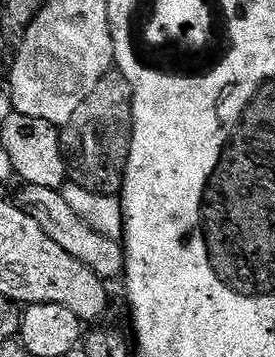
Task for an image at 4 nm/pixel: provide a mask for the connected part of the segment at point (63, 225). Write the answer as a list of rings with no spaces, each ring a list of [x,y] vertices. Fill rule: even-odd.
[[[32,184],[20,189],[18,203],[31,215],[33,222],[37,222],[37,226],[41,226],[41,230],[45,230],[45,234],[49,234],[49,238],[53,238],[53,242],[57,242],[61,250],[65,250],[65,254],[73,254],[77,262],[92,268],[104,282],[112,282],[111,280],[118,276],[120,279],[124,275],[125,253],[122,243],[113,238],[105,238],[105,234],[97,234],[93,226],[86,225],[69,206],[69,202],[65,202],[60,189]]]

